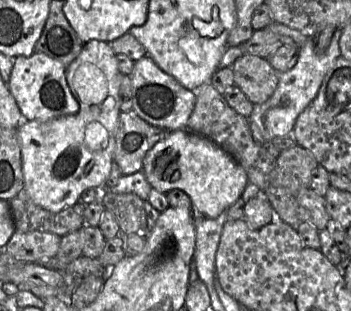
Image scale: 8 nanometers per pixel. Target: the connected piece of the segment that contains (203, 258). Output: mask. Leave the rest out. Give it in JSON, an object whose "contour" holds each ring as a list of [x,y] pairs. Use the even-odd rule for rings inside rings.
{"contour":[[[226,212],[218,218],[200,216],[196,220],[194,263],[198,279],[206,285],[208,292],[214,290],[214,284],[218,282],[215,273],[215,256],[226,221]]]}

